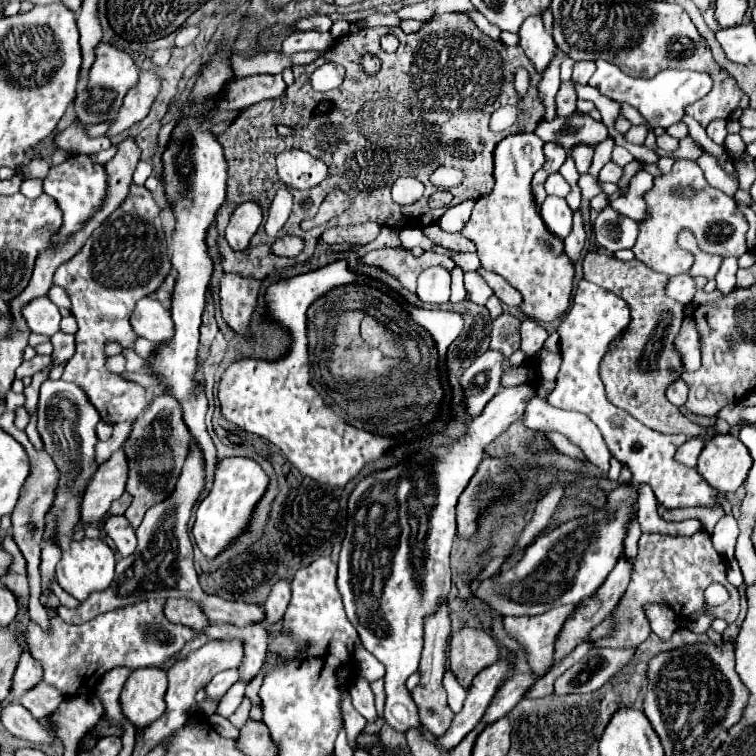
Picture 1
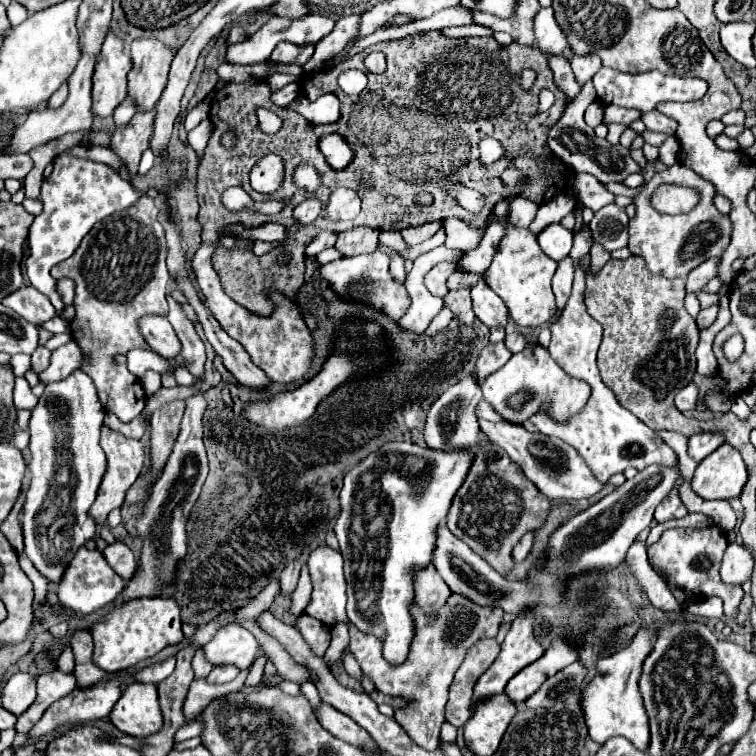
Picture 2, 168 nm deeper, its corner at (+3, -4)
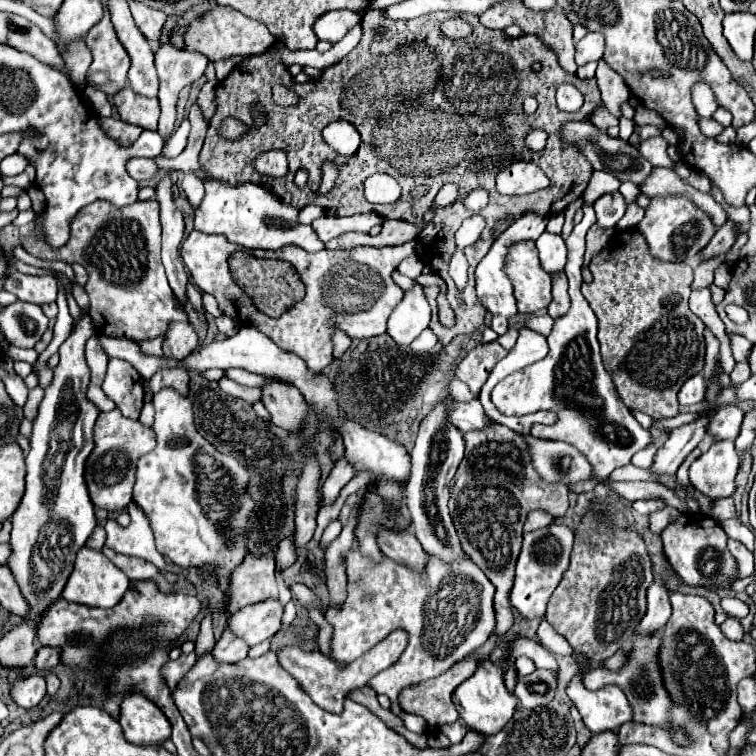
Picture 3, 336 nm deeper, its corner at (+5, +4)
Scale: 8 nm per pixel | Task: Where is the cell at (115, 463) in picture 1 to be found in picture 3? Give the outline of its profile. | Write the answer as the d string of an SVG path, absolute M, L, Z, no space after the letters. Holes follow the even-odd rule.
M118 409L110 413L100 413L94 423L94 449L86 459L86 485L90 499L96 507L106 511L122 511L132 501L136 461L140 455L150 453L156 447L156 435L150 427L144 427L140 421L130 421L122 417Z

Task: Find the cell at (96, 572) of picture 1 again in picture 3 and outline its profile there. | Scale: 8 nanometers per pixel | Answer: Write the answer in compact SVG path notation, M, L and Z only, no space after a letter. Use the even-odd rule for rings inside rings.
M82 547L78 551L76 563L74 563L74 571L64 587L62 597L70 603L78 603L78 605L88 605L88 607L102 607L102 609L110 609L114 607L122 595L126 593L126 589L130 587L130 579L102 553L102 551L94 551L88 547Z

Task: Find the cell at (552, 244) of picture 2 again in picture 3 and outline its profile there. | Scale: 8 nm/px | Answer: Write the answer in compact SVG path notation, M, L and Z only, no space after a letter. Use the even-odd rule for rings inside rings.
M544 231L538 241L536 247L540 251L540 265L546 273L556 275L556 273L564 273L564 265L566 265L566 243L560 235L552 235L548 231Z

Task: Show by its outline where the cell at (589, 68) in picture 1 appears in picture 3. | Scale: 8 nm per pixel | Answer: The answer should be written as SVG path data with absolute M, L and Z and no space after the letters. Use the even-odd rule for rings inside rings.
M588 33L584 39L576 43L576 63L586 65L588 61L600 61L604 55L604 35Z

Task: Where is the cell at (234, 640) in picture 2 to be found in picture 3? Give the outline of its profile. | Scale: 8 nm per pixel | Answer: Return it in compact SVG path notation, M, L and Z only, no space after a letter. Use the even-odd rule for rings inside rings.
M266 599L248 607L242 607L236 611L228 625L240 639L246 639L246 643L258 645L280 631L282 627L282 613L284 607L276 599Z

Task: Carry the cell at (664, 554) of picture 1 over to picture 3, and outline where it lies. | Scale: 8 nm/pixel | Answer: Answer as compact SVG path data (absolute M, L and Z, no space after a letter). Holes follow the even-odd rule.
M684 513L674 523L662 531L664 553L672 563L674 571L690 587L712 587L718 585L722 591L730 591L732 583L738 579L738 563L726 549L724 529L708 515Z

